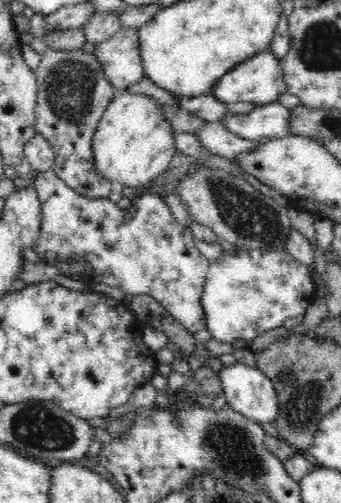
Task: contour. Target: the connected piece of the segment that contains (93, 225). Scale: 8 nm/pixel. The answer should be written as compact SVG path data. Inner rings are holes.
M52 169L47 172L39 172L36 174L36 177L34 178L34 188L37 190L39 201L41 201L42 212L41 228L38 233L39 240L37 240L38 244L33 248L33 250L37 253L37 255L39 255L43 263L53 266L54 269L59 269L59 273L68 278L81 280L83 283L87 284L88 288L93 284L101 284L101 282L105 282L105 284L109 284L109 286L120 288L123 294L134 294L134 296L138 294L153 296L159 304L163 305L163 308L166 308L167 314L171 314L171 316L173 316L173 318L175 318L175 320L189 332L195 333L197 330L206 329L206 316L204 315L202 307L201 295L211 262L205 256L202 256L202 253L197 249L197 246L195 245L195 237L190 227L179 224L179 221L175 219L175 215L173 215L163 197L159 194L145 194L141 198L138 198L137 202L128 206L129 224L127 224L127 226L129 226L129 228L127 228L127 230L119 230L119 228L125 224L125 212L123 212L123 210L119 210L117 203L109 200L107 197L103 199L87 199L75 193L75 191L67 187L67 184L63 183L63 180L60 180L55 175L55 172L53 172Z

